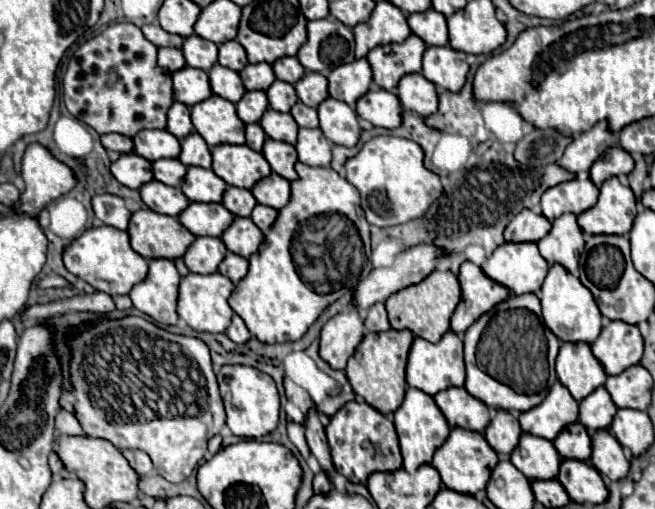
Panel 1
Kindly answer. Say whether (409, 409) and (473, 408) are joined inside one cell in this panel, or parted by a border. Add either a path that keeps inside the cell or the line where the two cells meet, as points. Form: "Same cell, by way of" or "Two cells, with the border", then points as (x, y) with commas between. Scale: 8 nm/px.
Two cells, with the border (434, 397), (438, 408), (446, 417), (451, 428)

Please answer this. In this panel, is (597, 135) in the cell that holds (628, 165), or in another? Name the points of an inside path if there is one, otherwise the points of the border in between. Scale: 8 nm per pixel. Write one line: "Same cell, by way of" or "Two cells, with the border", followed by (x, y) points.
Two cells, with the border (588, 175), (592, 164), (605, 151), (608, 151), (617, 143)

